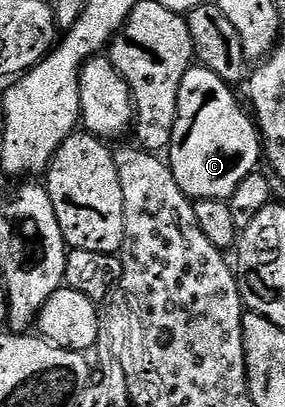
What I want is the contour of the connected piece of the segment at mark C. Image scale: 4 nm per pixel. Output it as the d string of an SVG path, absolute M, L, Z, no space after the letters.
M192 66L181 82L177 122L169 133L169 163L177 186L192 201L228 201L243 179L260 167L261 133L256 121L243 113L231 92L232 85L202 66Z

